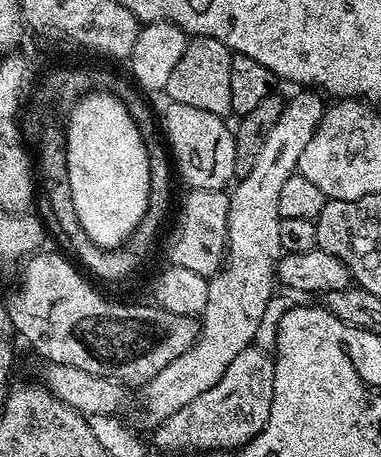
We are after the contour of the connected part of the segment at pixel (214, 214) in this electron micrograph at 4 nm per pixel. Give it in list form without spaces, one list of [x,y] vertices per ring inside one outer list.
[[[190,189],[187,194],[178,209],[174,230],[166,241],[165,260],[171,265],[196,271],[196,275],[209,279],[222,268],[222,262],[226,260],[230,193],[221,189]]]

